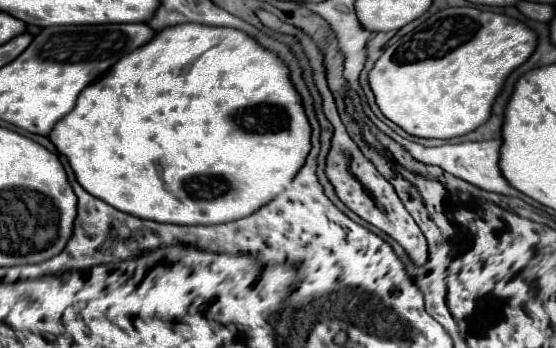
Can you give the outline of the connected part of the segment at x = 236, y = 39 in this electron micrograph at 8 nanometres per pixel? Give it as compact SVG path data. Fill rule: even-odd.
M185 23L159 31L157 39L153 39L149 47L127 55L125 59L121 59L121 63L117 63L117 67L113 67L113 71L109 71L109 75L103 75L97 83L93 83L93 87L87 87L81 93L81 99L77 99L75 111L71 111L63 119L63 123L57 123L57 127L53 127L49 139L69 159L77 181L85 187L85 191L89 191L93 197L103 199L111 207L157 223L219 225L253 215L257 209L285 191L285 187L305 165L305 159L311 151L311 125L303 107L303 99L291 81L291 71L275 51L265 49L257 43L255 37L239 29Z

